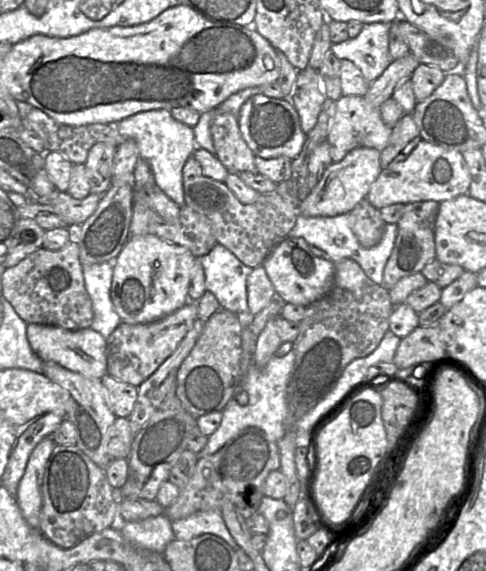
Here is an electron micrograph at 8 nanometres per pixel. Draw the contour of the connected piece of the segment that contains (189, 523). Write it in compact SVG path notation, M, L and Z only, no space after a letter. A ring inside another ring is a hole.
M219 509L199 511L172 521L175 540L191 540L203 534L212 534L223 539L234 551L241 549L230 534Z

